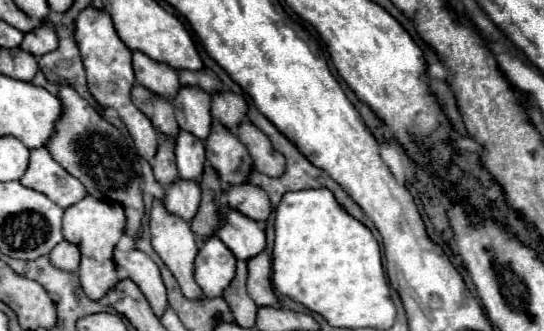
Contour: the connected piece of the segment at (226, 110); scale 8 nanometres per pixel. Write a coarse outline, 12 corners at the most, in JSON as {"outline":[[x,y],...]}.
{"outline":[[212,94],[212,116],[234,130],[246,116],[244,96]]}

